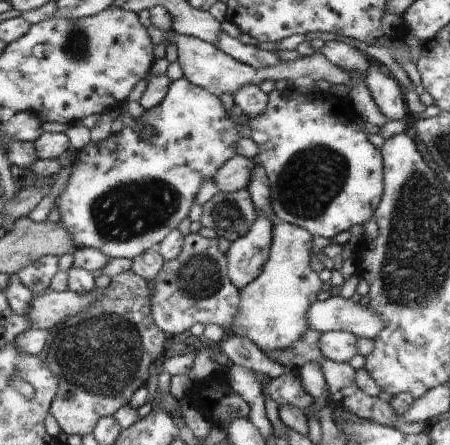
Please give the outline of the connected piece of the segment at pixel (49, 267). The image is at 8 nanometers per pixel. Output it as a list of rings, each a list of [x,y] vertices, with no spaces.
[[[44,255],[17,272],[19,281],[32,291],[34,298],[49,289],[50,280],[59,270],[58,260],[56,255]]]

